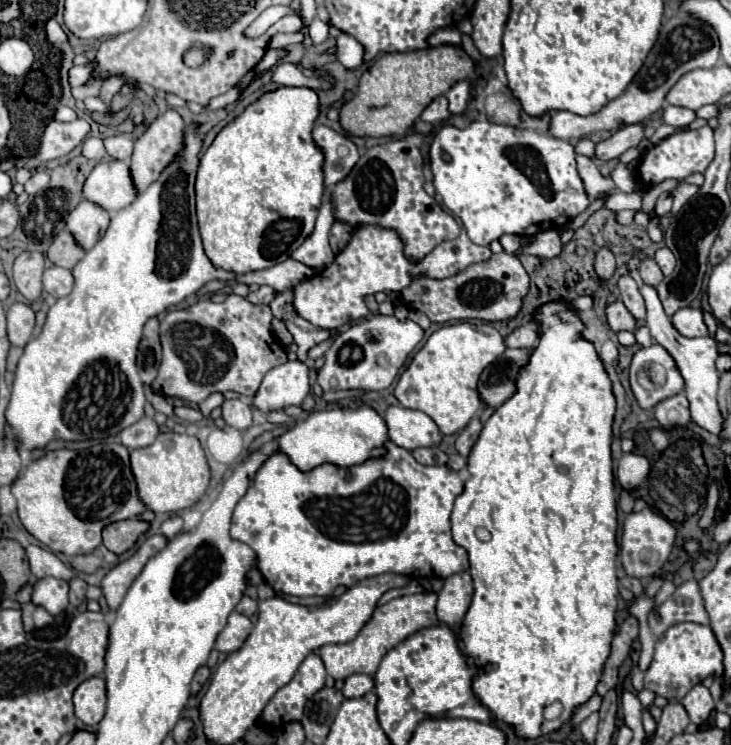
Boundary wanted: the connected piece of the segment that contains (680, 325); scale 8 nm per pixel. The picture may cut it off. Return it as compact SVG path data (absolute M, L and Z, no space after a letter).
M680 309L672 315L672 323L682 337L706 337L708 329L702 321L702 309Z

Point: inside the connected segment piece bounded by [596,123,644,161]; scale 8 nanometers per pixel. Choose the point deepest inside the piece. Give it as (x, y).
(629, 136)

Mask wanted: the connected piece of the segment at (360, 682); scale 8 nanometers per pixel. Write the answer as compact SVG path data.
M356 673L356 675L350 675L344 681L342 693L344 693L346 699L350 699L350 697L362 697L372 689L374 689L374 677L372 675L364 675L364 673Z

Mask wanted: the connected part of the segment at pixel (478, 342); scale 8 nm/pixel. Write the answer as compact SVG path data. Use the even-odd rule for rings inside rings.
M454 323L436 329L422 349L412 357L406 371L400 375L394 395L408 407L426 413L444 435L462 431L474 413L482 407L476 383L486 365L504 351L504 337L488 323Z

